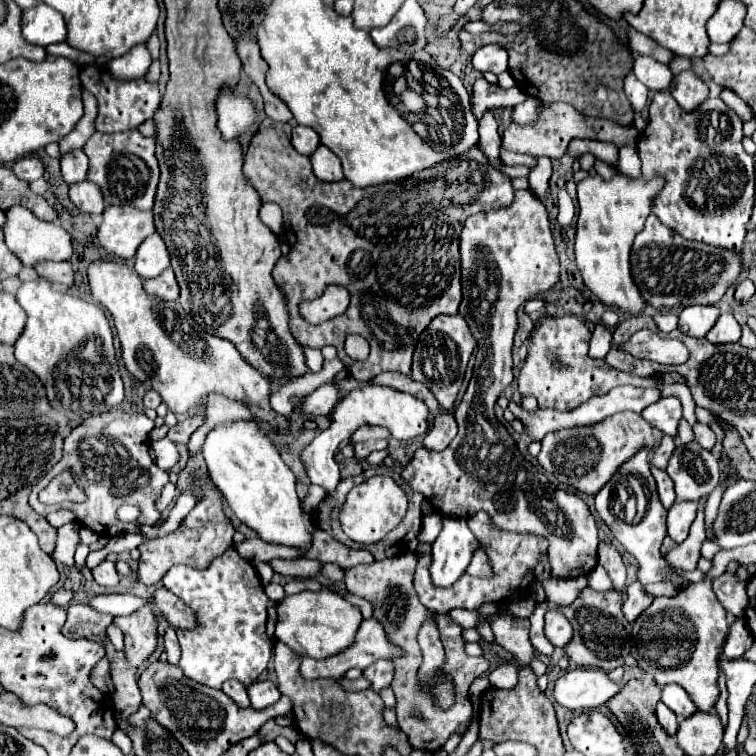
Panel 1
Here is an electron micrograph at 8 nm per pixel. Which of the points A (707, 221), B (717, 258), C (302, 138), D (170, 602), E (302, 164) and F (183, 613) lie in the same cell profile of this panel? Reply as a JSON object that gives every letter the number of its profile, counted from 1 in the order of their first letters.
{"A":1,"B":2,"C":3,"D":4,"E":5,"F":4}

